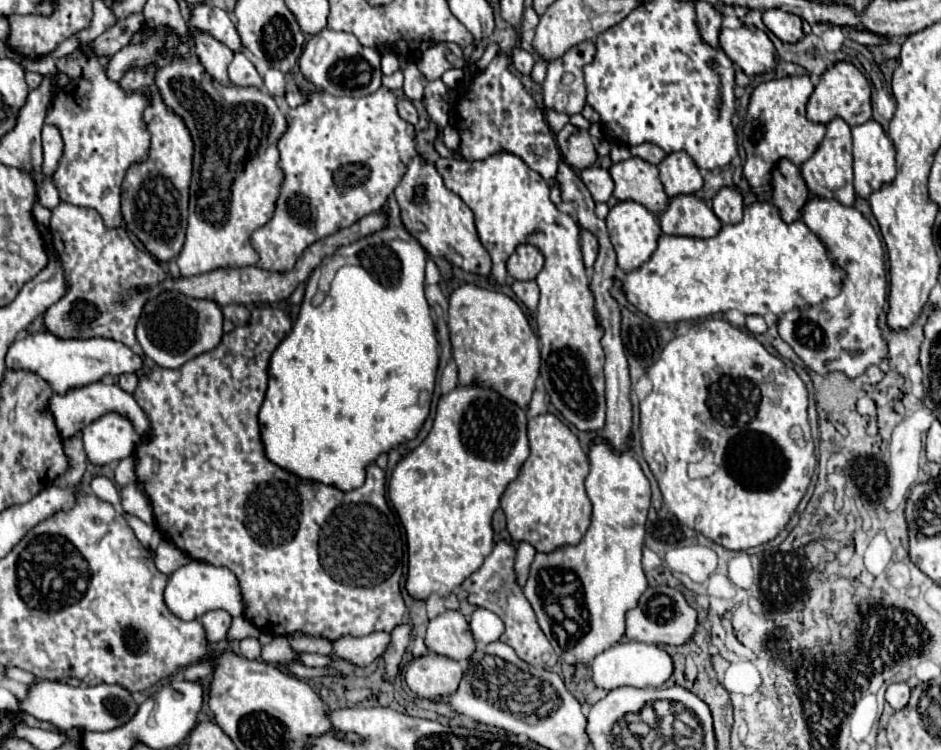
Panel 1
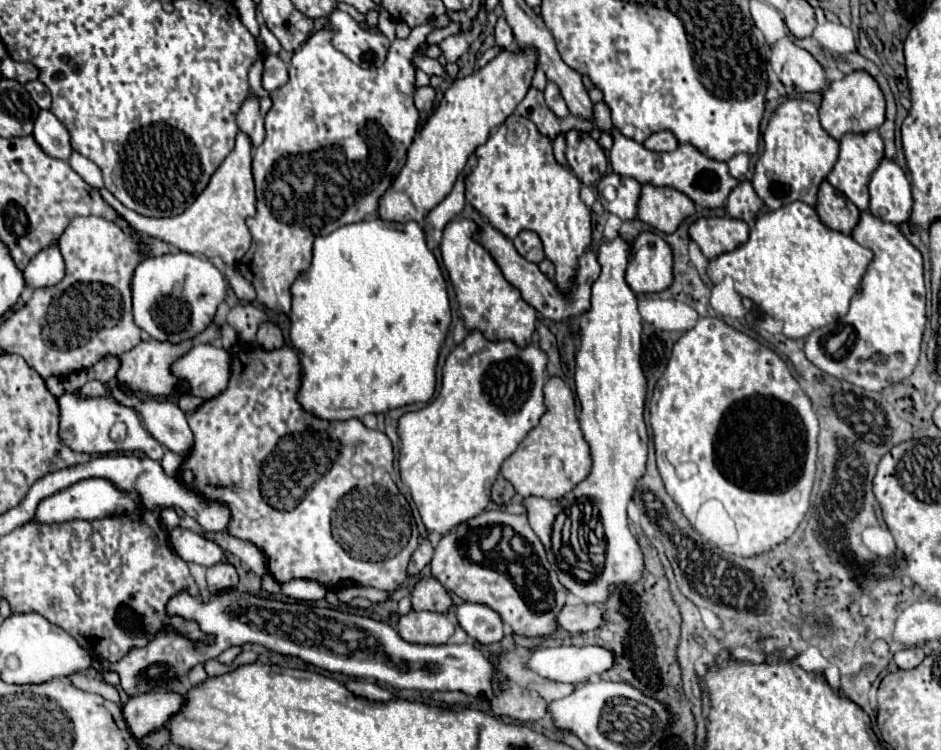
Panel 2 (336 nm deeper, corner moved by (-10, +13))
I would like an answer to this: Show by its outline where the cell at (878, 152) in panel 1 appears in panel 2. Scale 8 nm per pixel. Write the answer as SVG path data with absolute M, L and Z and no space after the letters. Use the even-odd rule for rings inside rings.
M882 158L870 176L870 212L892 224L908 222L912 212L912 192L906 172L888 158Z

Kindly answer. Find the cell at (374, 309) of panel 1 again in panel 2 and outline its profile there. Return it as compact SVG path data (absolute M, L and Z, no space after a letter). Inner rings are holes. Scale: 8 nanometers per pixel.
M372 218L372 220L362 220L356 224L342 226L328 236L318 236L314 240L314 254L312 254L310 268L304 274L300 274L292 284L290 322L292 322L290 342L294 350L298 350L300 368L302 368L300 390L296 394L296 400L300 402L300 406L304 406L304 410L308 410L308 414L316 414L316 418L324 418L330 422L346 422L348 418L362 418L364 414L382 414L414 402L430 402L436 386L436 362L438 362L440 344L444 342L446 332L450 328L450 304L444 276L440 272L434 254L426 246L426 238L420 224L418 222L398 224L398 222L384 222L380 218Z

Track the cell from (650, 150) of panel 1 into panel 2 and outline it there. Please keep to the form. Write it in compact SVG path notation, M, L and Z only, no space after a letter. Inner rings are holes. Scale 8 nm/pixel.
M656 132L644 142L644 148L654 150L654 152L670 152L678 148L678 142L670 132Z

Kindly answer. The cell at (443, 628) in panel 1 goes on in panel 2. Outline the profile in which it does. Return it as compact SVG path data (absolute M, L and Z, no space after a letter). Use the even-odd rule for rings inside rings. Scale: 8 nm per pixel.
M420 580L412 592L412 608L416 612L428 610L428 612L438 612L438 614L446 614L452 608L452 598L450 594L444 590L444 586L436 580Z

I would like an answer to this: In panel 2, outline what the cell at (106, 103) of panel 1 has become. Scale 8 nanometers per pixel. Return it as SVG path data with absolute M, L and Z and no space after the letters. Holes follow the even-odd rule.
M74 152L68 162L70 162L70 166L72 166L92 188L96 188L96 190L104 188L102 172L100 172L100 168L98 168L94 162L90 162L88 158L84 158L84 156L78 154L78 152Z

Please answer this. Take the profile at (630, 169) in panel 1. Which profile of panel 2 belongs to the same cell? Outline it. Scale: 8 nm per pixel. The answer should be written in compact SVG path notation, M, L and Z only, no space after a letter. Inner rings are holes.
M642 184L642 194L638 202L638 218L660 232L674 232L678 224L694 214L694 202L674 190L674 188L658 188L652 184Z

